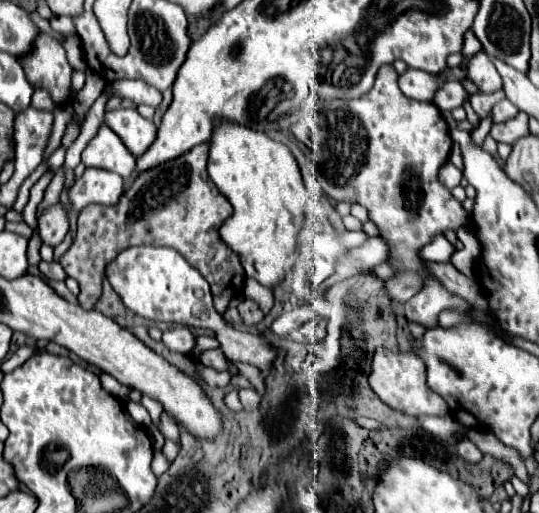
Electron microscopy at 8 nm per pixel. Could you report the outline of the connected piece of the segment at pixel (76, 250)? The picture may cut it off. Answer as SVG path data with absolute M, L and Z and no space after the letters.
M197 145L185 155L135 177L113 207L89 205L77 219L77 237L61 257L65 273L79 281L79 303L97 303L103 289L105 267L127 247L153 243L177 249L209 283L215 309L223 315L235 297L245 273L241 257L221 239L221 225L233 215L233 205L219 193L207 175L207 145Z

